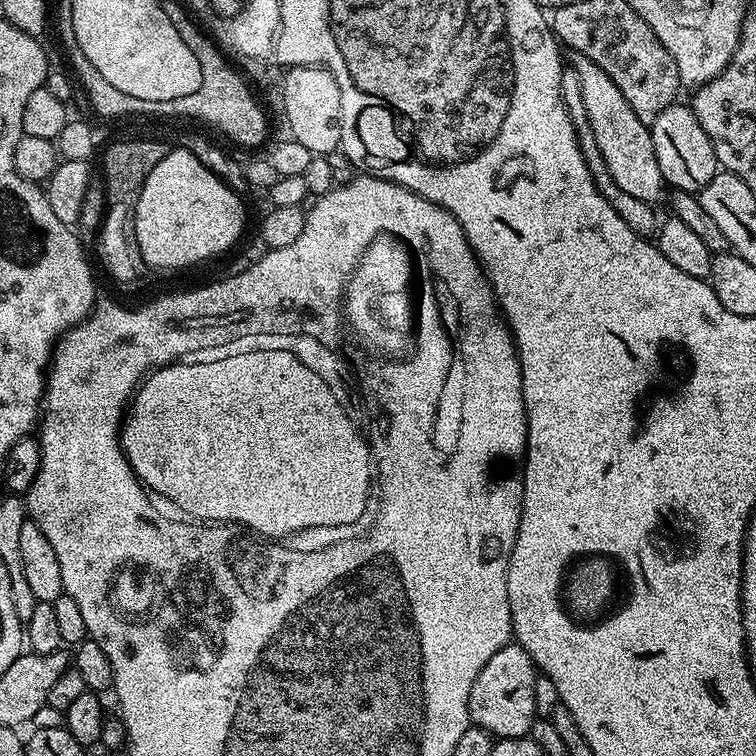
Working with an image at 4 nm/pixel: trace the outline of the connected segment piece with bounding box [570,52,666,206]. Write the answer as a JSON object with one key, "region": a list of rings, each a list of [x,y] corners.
{"region":[[[572,52],[570,58],[576,67],[576,84],[580,87],[580,100],[584,103],[588,124],[592,127],[595,151],[606,162],[610,178],[614,178],[620,189],[626,190],[626,194],[633,198],[642,198],[642,202],[653,206],[659,205],[659,200],[665,199],[666,185],[662,170],[658,170],[651,127],[644,124],[642,118],[634,114],[634,110],[630,110],[630,102],[626,102],[622,90],[610,82],[610,74],[606,74],[602,66],[590,62],[590,58],[580,52]]]}

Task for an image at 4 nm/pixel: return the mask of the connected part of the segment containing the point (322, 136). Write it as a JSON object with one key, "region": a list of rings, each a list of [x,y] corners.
{"region":[[[302,64],[283,73],[284,120],[291,139],[302,142],[313,154],[332,154],[340,147],[340,91],[334,74],[323,66]]]}

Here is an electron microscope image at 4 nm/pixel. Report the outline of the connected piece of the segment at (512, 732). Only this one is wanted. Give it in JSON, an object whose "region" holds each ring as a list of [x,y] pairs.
{"region":[[[509,642],[505,648],[498,650],[482,666],[482,674],[474,678],[474,686],[470,686],[468,699],[468,719],[477,729],[483,730],[493,737],[518,738],[527,736],[531,724],[538,717],[534,704],[534,686],[538,669],[528,657],[528,652],[515,642]]]}

